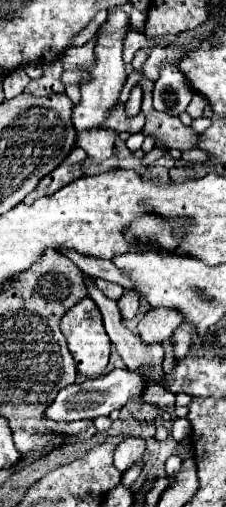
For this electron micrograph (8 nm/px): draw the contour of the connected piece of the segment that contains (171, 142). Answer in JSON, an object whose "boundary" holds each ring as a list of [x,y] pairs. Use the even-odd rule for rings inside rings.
{"boundary":[[[142,79],[140,85],[144,89],[144,101],[142,101],[142,113],[146,115],[144,135],[154,135],[156,145],[162,145],[168,149],[180,149],[182,153],[188,149],[194,149],[198,145],[200,135],[194,133],[192,127],[182,125],[178,117],[160,113],[152,107],[152,81]]]}

